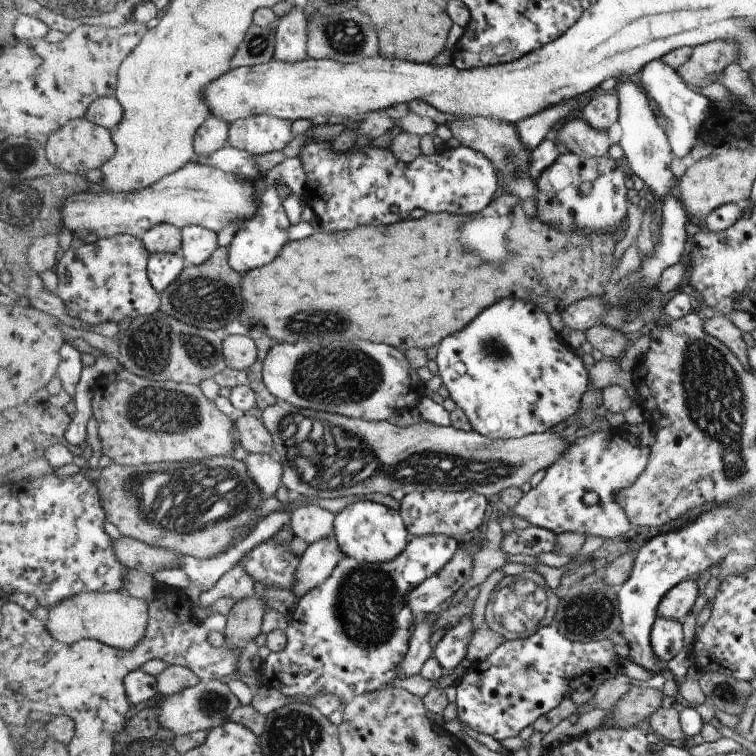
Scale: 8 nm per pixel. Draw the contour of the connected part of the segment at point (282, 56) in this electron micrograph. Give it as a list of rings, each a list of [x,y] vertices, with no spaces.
[[[294,6],[287,16],[279,19],[275,59],[294,63],[308,57],[308,20],[305,18],[303,8]]]

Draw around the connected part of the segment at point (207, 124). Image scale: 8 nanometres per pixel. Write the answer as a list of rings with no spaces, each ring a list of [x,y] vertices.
[[[209,116],[199,127],[194,142],[196,154],[199,157],[211,156],[214,152],[221,150],[229,144],[230,124],[225,120]]]

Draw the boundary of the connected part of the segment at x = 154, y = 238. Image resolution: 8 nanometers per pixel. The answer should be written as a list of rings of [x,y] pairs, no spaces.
[[[172,224],[155,225],[141,239],[151,253],[182,253],[182,229]]]

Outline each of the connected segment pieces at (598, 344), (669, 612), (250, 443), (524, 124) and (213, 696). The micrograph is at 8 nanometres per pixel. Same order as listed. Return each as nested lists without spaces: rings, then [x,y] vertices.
[[[605,323],[591,327],[586,331],[585,337],[585,340],[593,348],[603,354],[604,357],[610,359],[622,356],[629,346],[627,338],[625,338],[625,333]]]
[[[696,578],[680,582],[663,598],[662,604],[659,605],[658,616],[683,620],[689,612],[693,612],[699,597],[699,584]]]
[[[243,415],[236,420],[235,426],[240,430],[242,445],[250,453],[275,454],[273,435],[261,418]]]
[[[575,99],[561,105],[550,107],[538,115],[527,117],[515,125],[518,127],[523,144],[533,152],[545,139],[553,135],[553,126],[561,122],[573,105]]]
[[[217,679],[208,680],[183,689],[177,694],[172,694],[169,698],[164,697],[164,701],[157,707],[157,722],[159,722],[160,726],[173,731],[175,735],[211,731],[223,726],[231,718],[231,714],[241,705],[242,702],[239,697],[228,684]]]

